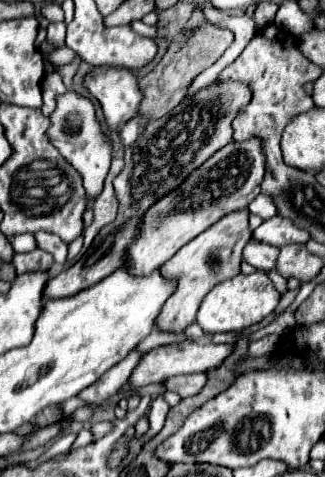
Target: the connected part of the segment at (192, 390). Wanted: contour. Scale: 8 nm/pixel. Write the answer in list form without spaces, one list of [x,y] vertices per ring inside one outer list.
[[[193,373],[193,375],[177,375],[175,379],[167,379],[167,389],[179,393],[181,397],[193,397],[197,395],[205,383],[207,383],[207,375],[205,373]]]

